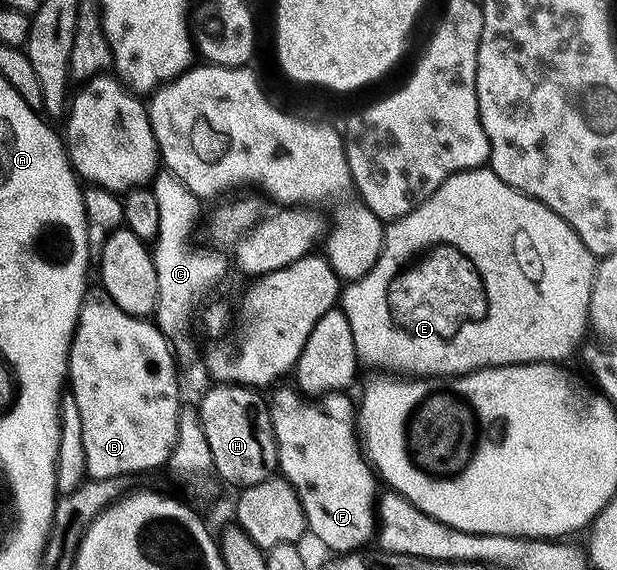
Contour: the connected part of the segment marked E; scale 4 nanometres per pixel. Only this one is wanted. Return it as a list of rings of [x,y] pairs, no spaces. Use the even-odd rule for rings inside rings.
[[[481,166],[478,168],[467,168],[465,172],[454,174],[450,178],[446,178],[446,182],[442,182],[442,186],[438,186],[438,190],[434,190],[434,194],[430,194],[428,200],[423,200],[418,207],[410,210],[410,214],[406,214],[402,218],[391,221],[384,230],[384,245],[378,254],[378,262],[374,262],[374,266],[360,280],[353,280],[341,291],[338,301],[339,307],[343,308],[346,318],[350,322],[350,330],[354,334],[354,346],[356,347],[356,359],[361,365],[369,364],[372,368],[385,368],[385,373],[399,374],[404,378],[447,378],[450,376],[464,376],[467,372],[477,372],[480,368],[501,368],[503,364],[535,364],[537,362],[564,362],[564,359],[581,345],[580,339],[584,336],[584,331],[589,331],[588,323],[588,307],[590,306],[590,294],[592,293],[592,283],[596,277],[597,257],[593,256],[590,250],[586,250],[586,246],[582,242],[582,238],[578,238],[576,231],[568,225],[562,218],[558,218],[558,214],[554,214],[554,210],[550,210],[542,202],[538,202],[534,198],[530,198],[526,194],[522,194],[517,188],[511,188],[506,182],[502,182],[502,178],[498,178],[498,174],[492,172],[491,167]]]

